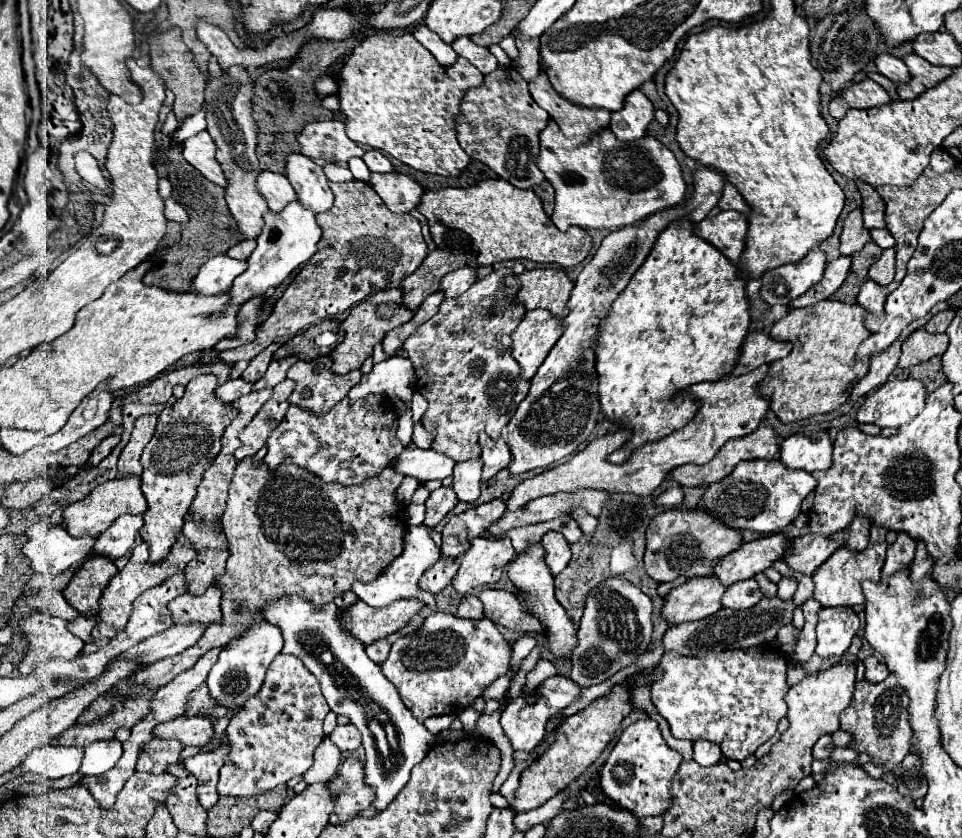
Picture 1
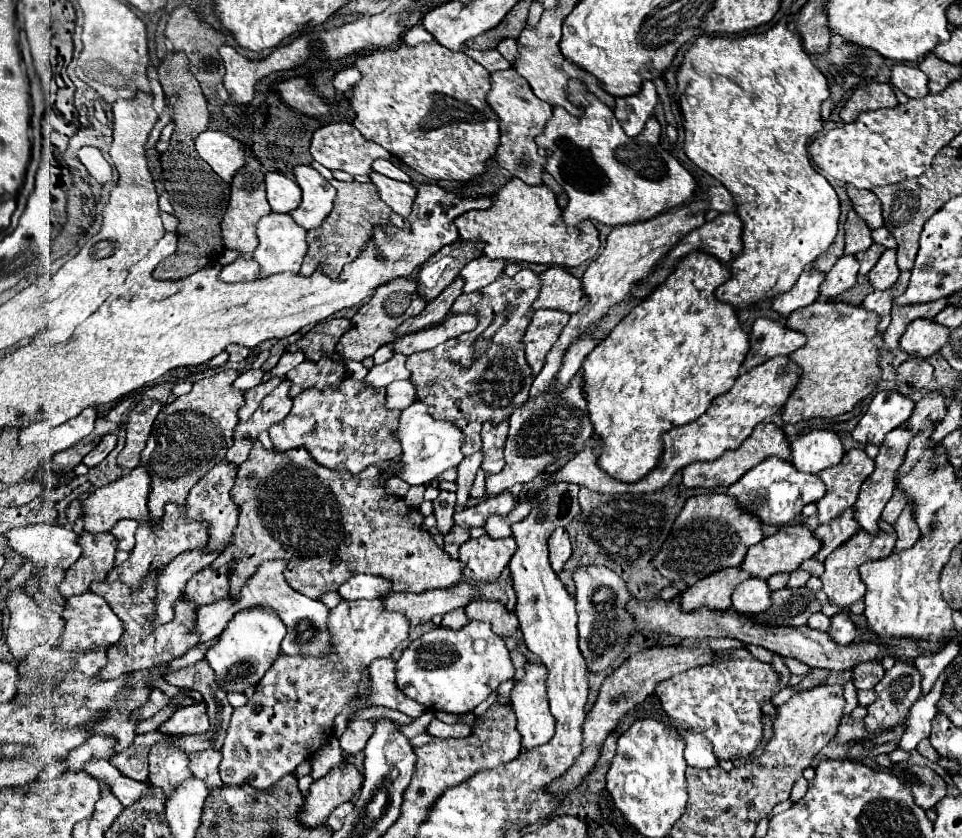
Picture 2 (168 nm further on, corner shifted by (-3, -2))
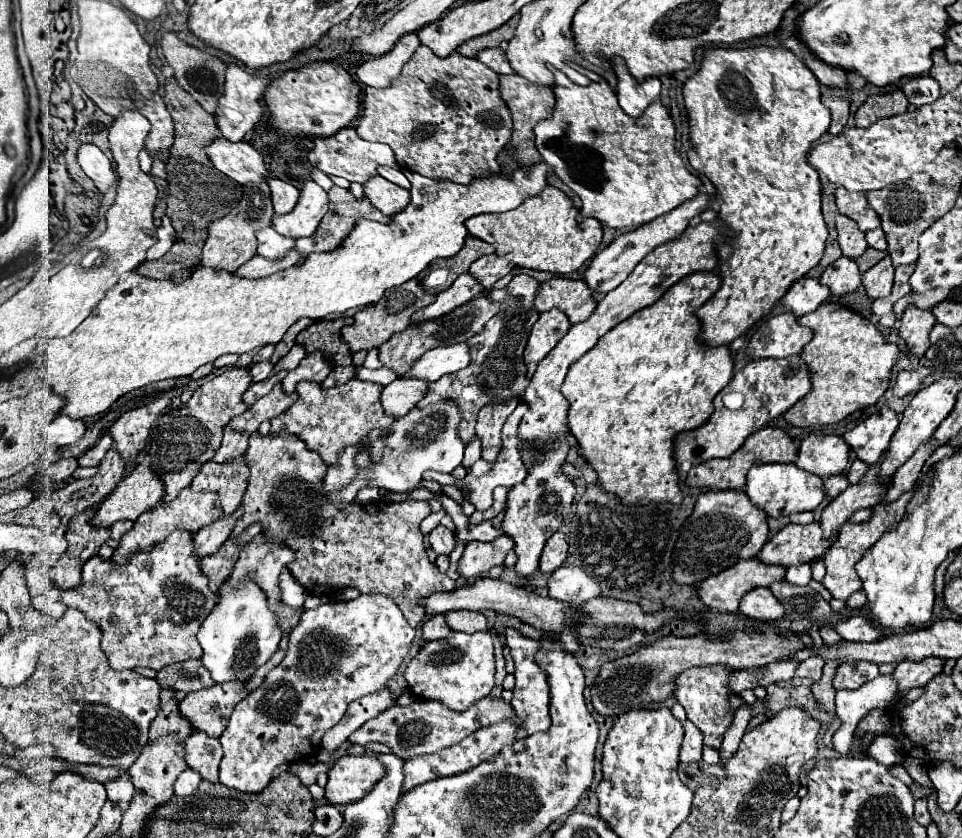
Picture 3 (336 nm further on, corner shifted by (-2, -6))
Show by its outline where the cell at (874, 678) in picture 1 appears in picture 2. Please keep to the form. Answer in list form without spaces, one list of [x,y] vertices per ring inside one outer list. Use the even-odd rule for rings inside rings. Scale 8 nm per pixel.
[[[880,661],[858,663],[854,667],[854,673],[852,673],[852,681],[854,681],[856,689],[860,689],[860,691],[874,689],[874,685],[878,685],[878,681],[882,677],[884,677],[884,667],[882,667]]]

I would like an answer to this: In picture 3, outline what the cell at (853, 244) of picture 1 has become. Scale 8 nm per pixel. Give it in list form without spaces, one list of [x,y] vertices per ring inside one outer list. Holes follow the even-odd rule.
[[[837,215],[835,217],[835,225],[837,225],[837,241],[841,245],[841,251],[845,257],[849,259],[857,259],[865,249],[867,249],[867,241],[865,241],[865,233],[857,227],[857,223],[845,215]]]

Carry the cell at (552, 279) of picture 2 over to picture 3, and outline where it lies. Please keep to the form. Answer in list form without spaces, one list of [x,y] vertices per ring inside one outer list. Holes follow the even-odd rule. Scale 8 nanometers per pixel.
[[[553,277],[551,281],[545,281],[541,285],[535,297],[535,309],[543,313],[553,307],[565,311],[571,323],[579,323],[597,309],[597,299],[593,297],[593,291],[585,285],[585,281]]]

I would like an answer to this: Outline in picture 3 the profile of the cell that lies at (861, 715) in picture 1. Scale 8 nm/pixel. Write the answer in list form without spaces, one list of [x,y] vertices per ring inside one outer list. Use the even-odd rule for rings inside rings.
[[[927,657],[923,661],[901,661],[895,671],[893,677],[899,683],[899,691],[907,691],[911,687],[921,687],[925,685],[931,677],[935,677],[937,673],[943,671],[945,659],[941,657]]]

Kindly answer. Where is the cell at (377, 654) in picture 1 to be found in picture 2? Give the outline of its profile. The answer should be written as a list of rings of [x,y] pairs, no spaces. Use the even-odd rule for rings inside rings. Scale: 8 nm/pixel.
[[[392,657],[374,659],[370,663],[372,685],[370,685],[370,693],[366,695],[364,703],[396,709],[396,711],[406,713],[406,715],[416,719],[416,717],[420,717],[424,713],[424,709],[416,701],[408,699],[400,689],[396,689],[394,667],[396,667],[396,663],[394,663]]]

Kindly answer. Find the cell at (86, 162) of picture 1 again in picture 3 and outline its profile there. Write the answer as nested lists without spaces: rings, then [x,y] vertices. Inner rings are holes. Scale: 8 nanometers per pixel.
[[[93,143],[81,145],[77,151],[77,159],[79,159],[81,169],[87,173],[89,179],[93,179],[93,183],[97,185],[101,193],[105,193],[111,185],[115,185],[117,175],[111,167],[111,161],[97,145]]]

